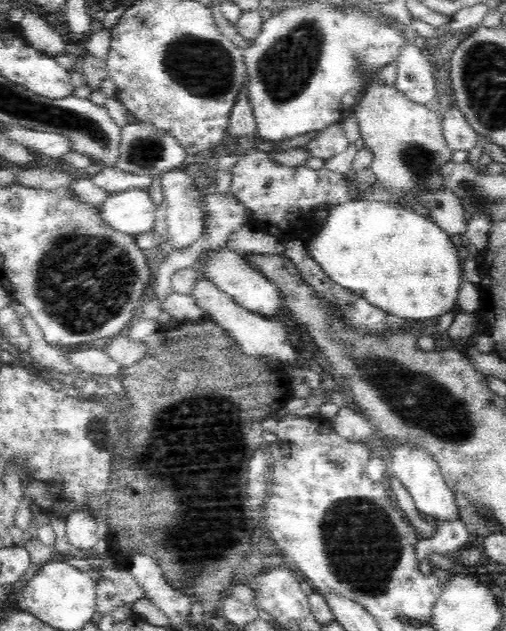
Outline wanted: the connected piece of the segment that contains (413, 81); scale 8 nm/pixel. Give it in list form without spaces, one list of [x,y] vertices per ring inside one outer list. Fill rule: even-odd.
[[[406,44],[398,57],[395,86],[408,99],[427,105],[436,95],[432,59],[414,44]]]

